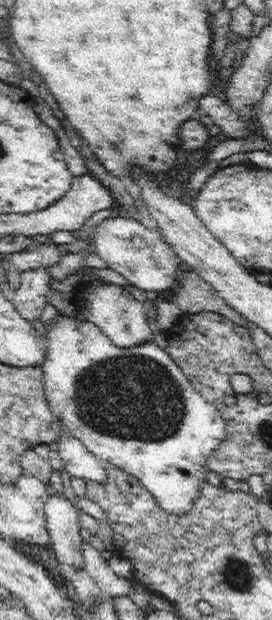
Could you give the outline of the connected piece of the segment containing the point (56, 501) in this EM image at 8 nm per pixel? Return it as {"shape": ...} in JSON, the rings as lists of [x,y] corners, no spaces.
{"shape":[[[55,495],[44,504],[46,531],[50,533],[52,549],[56,551],[58,563],[66,563],[76,569],[76,573],[85,571],[85,543],[80,537],[82,528],[79,514],[73,505],[63,496]]]}

